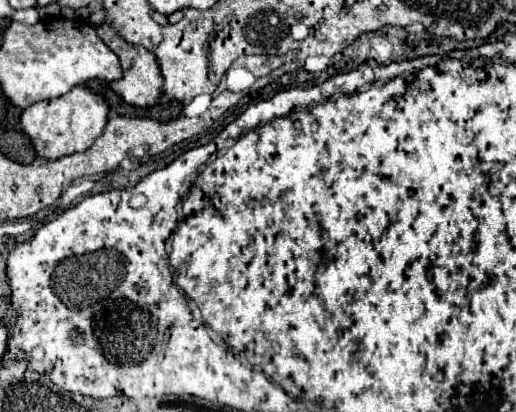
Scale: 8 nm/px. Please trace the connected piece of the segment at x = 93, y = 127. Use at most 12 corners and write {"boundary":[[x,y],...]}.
{"boundary":[[79,85],[21,113],[37,155],[79,153],[103,133],[109,103]]}

